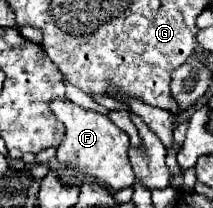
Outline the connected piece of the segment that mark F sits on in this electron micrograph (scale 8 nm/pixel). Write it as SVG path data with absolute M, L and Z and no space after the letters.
M54 99L50 103L50 109L66 127L64 139L58 145L58 153L56 153L58 159L56 171L60 179L66 179L66 183L98 181L104 183L110 191L118 191L134 185L134 171L128 163L130 139L122 129L118 129L106 115L90 109L82 109L68 99Z

